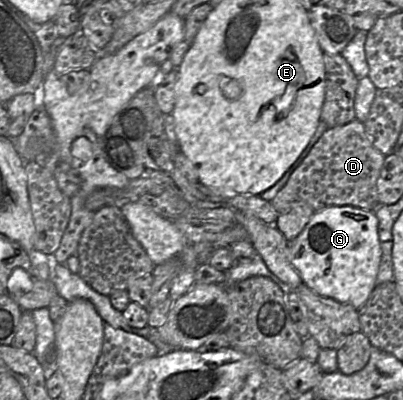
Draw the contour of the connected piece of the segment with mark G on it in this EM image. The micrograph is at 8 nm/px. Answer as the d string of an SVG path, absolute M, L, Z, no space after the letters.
M345 205L314 211L302 232L288 242L288 248L294 270L309 289L358 310L376 287L380 244L375 213Z

